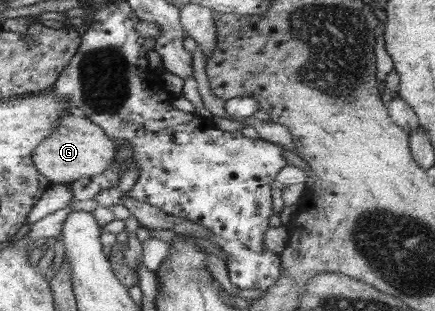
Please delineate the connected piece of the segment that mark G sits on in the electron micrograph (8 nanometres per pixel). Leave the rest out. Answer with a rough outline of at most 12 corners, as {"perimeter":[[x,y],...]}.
{"perimeter":[[64,113],[32,154],[50,184],[107,172],[115,144]]}

